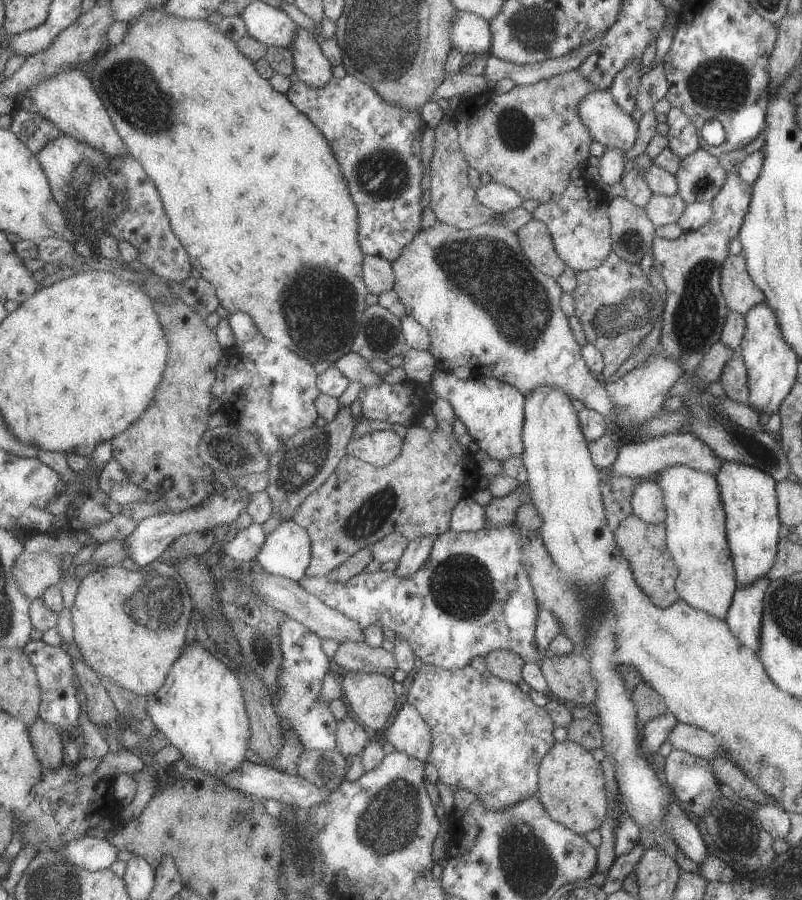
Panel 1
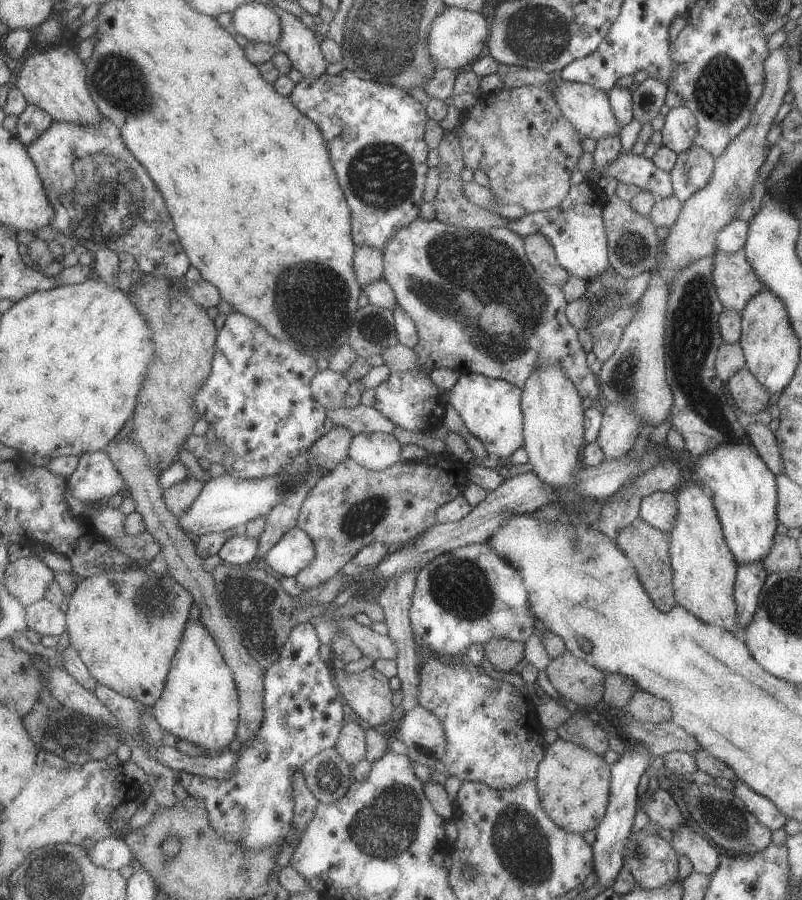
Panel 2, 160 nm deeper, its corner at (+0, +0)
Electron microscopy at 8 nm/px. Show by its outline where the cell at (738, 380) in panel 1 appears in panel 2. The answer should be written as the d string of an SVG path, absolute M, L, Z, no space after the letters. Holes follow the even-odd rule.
M746 368L733 373L725 386L738 410L744 414L755 414L769 408L770 392Z

